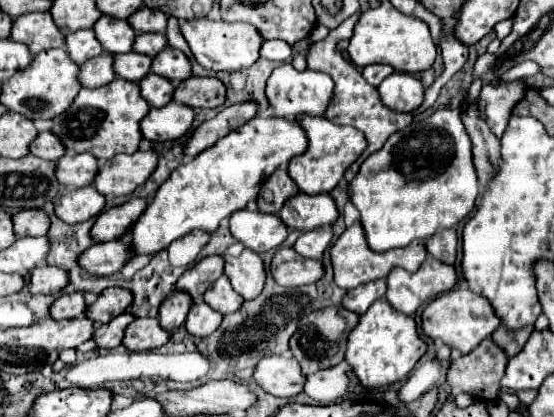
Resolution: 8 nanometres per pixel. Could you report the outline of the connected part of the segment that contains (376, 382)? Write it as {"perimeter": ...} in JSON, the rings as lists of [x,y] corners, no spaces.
{"perimeter":[[[383,298],[371,304],[371,308],[359,318],[359,324],[351,330],[345,360],[351,364],[351,370],[357,374],[361,386],[381,388],[403,380],[425,352],[427,344],[419,336],[415,318],[401,314]]]}

